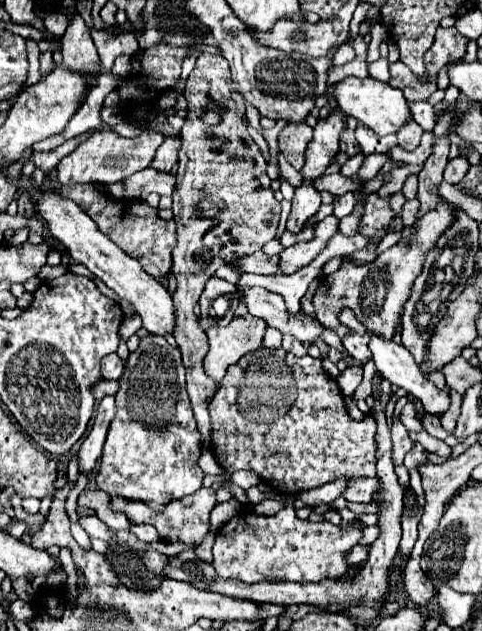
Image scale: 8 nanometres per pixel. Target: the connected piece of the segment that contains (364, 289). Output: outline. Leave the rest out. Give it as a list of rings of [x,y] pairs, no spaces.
[[[440,198],[436,208],[428,210],[416,224],[404,228],[400,242],[396,242],[392,248],[378,254],[378,258],[374,262],[354,264],[354,262],[346,260],[334,274],[320,280],[320,286],[312,300],[316,318],[322,320],[322,324],[326,324],[326,328],[334,330],[340,336],[344,348],[354,358],[356,366],[362,366],[368,358],[372,358],[372,354],[368,350],[368,340],[366,340],[366,336],[358,336],[356,332],[350,332],[346,326],[342,326],[338,322],[338,312],[344,306],[348,306],[354,310],[358,320],[370,332],[378,332],[384,338],[392,338],[400,324],[404,304],[408,302],[408,298],[412,294],[414,280],[424,270],[426,256],[430,254],[430,250],[436,248],[436,242],[440,240],[440,236],[456,222],[456,214],[458,214],[458,206],[448,204],[444,198]]]

